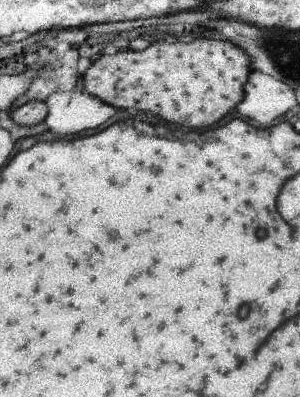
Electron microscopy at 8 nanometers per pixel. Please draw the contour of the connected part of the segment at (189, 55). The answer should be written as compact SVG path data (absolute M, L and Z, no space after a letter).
M192 40L192 42L156 42L142 52L118 52L110 56L100 56L92 62L84 74L80 74L80 90L98 98L100 102L120 108L120 110L140 110L152 112L166 122L188 126L188 128L208 128L230 112L242 98L242 84L248 74L248 60L236 46L222 40Z

